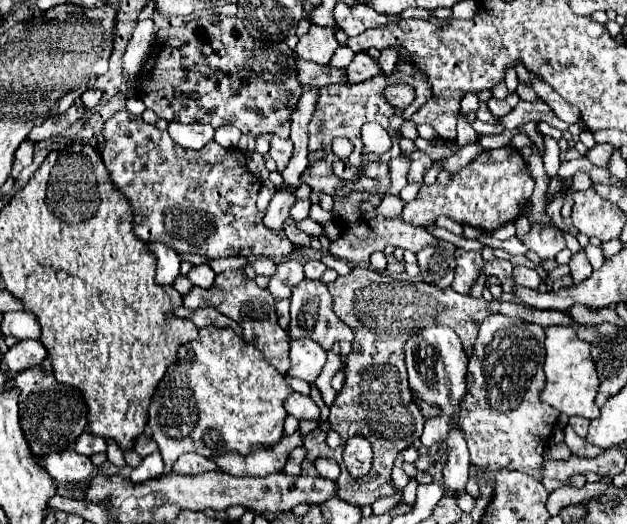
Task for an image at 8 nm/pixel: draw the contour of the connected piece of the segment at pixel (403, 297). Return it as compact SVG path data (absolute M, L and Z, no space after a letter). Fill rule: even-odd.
M354 266L350 270L350 274L346 276L338 276L332 284L328 284L328 290L330 294L334 296L332 300L332 310L334 314L352 328L354 332L354 340L352 340L352 352L346 360L346 382L344 382L344 388L336 394L334 398L334 404L330 406L330 426L332 430L336 430L340 434L340 446L332 452L326 452L326 448L314 448L314 438L306 438L304 440L304 446L308 448L308 460L314 460L316 456L320 454L326 454L326 456L332 456L338 466L340 466L340 476L338 476L338 498L344 498L344 502L350 502L354 506L372 506L378 498L384 498L384 496L396 496L398 494L398 488L394 486L392 482L392 468L394 468L394 462L398 458L398 454L402 450L406 450L408 446L412 446L412 442L416 438L422 436L422 428L424 428L424 418L420 414L420 410L412 404L412 394L410 394L410 386L408 386L408 374L406 374L406 364L404 364L404 342L418 332L418 328L424 328L424 326L432 326L432 324L446 324L446 326L452 326L454 332L460 336L462 340L462 346L464 346L464 352L472 352L472 346L476 342L476 334L478 334L478 328L482 324L482 320L490 314L510 314L510 316L518 316L518 318L524 318L524 320L530 320L532 324L538 324L542 328L546 326L574 326L574 320L568 316L568 312L558 312L558 310L534 310L526 304L516 304L516 302L500 302L500 300L490 300L486 302L484 298L472 298L472 296L462 296L458 292L454 292L452 288L436 288L436 286L430 286L430 284L424 284L424 282L408 282L408 280L396 280L396 278L390 278L386 274L380 274L372 268L366 268L366 266ZM354 434L362 434L366 436L370 442L372 442L372 448L374 448L374 464L372 464L372 470L366 478L362 480L354 480L350 478L348 470L342 466L340 462L340 452L342 452L342 446L344 442L354 436Z

